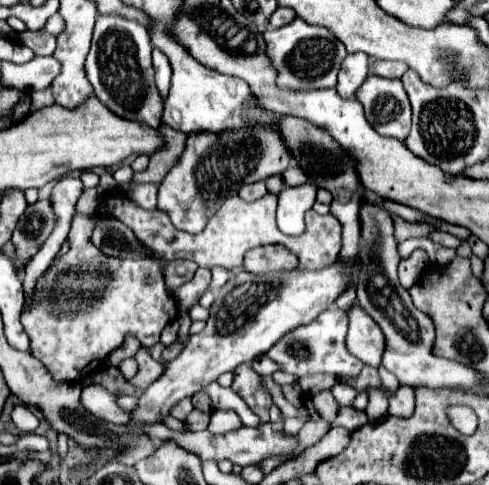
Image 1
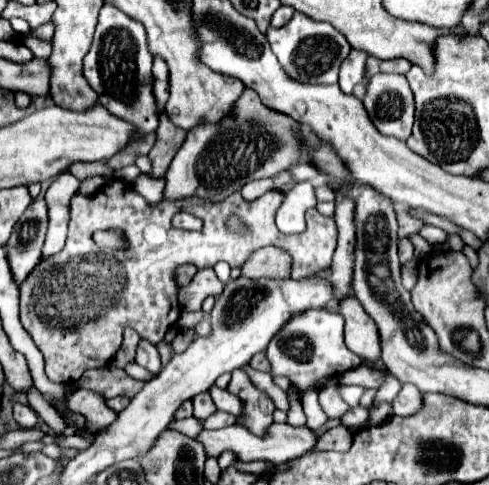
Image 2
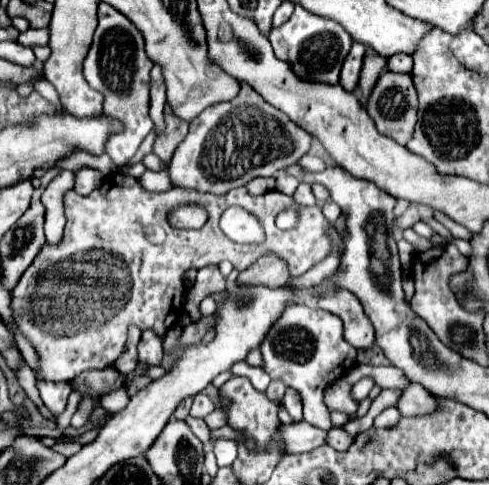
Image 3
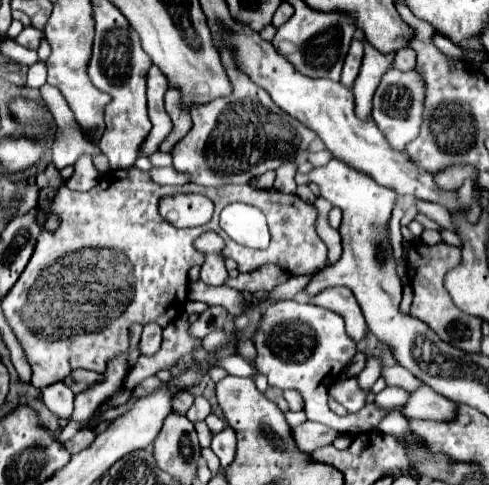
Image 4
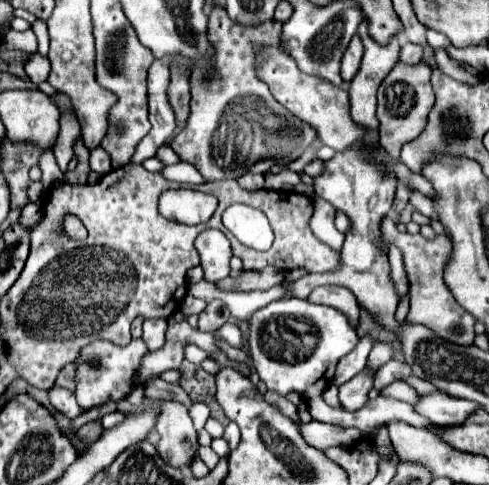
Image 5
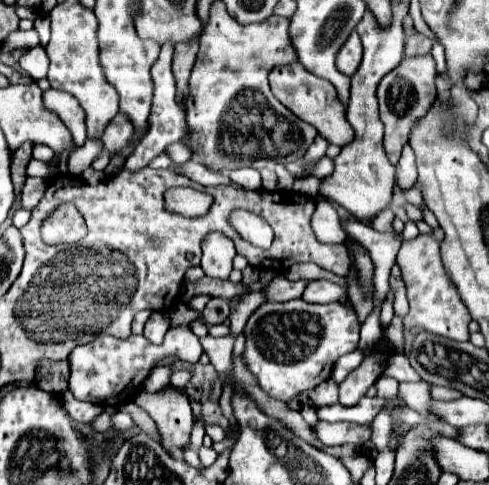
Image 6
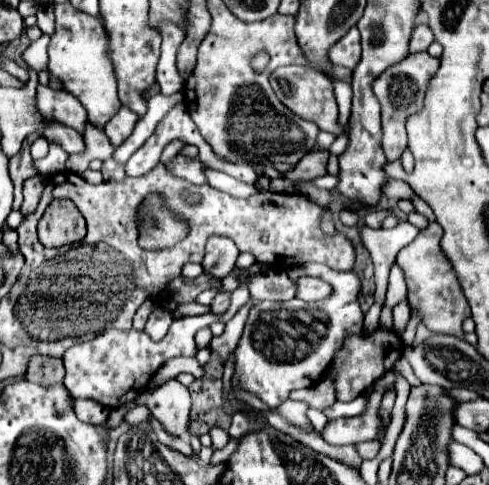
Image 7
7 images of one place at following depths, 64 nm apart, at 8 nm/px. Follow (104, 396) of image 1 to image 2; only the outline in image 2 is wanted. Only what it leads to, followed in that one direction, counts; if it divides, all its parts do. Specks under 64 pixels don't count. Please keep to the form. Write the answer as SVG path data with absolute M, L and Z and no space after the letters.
M78 388L76 392L70 394L68 406L66 406L72 414L82 414L86 418L86 428L88 432L96 432L108 424L112 424L112 420L116 420L116 412L112 412L106 404L104 398L100 398L100 394L92 394L88 390Z

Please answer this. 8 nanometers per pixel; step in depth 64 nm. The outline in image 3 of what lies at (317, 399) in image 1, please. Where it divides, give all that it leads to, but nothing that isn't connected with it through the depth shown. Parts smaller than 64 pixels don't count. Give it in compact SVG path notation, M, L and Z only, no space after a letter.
M335 380L324 392L326 406L330 410L342 410L346 414L354 414L358 410L358 402L352 398L352 384L346 380Z

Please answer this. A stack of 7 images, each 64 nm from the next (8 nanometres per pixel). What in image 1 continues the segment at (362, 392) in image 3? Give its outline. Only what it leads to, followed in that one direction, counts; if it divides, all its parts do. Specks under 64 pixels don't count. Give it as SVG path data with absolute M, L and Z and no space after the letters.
M338 382L338 384L332 388L332 394L336 394L336 398L338 398L338 402L340 402L342 406L352 406L354 398L358 396L358 390L352 388L350 384Z

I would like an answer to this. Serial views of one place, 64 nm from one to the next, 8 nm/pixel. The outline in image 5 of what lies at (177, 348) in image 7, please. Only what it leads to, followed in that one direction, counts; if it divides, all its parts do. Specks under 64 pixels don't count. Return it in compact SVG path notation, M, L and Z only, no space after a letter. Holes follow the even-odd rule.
M132 338L130 344L120 346L110 340L96 340L80 350L82 364L76 366L76 400L84 410L90 410L94 406L106 404L106 402L120 402L128 398L128 394L134 390L134 382L142 364L142 358L148 354L148 346L142 338ZM186 344L184 346L184 360L192 362L192 364L200 364L204 358L208 358L208 354L202 348L198 348L196 344Z

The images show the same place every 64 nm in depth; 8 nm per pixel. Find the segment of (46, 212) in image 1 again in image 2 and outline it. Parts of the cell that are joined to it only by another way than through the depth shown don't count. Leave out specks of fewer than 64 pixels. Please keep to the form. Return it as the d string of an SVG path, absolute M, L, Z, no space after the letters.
M36 198L28 212L16 222L16 228L12 230L10 240L6 242L8 252L8 264L14 282L22 282L24 276L40 262L42 246L44 246L44 234L48 224L48 212L42 198Z

